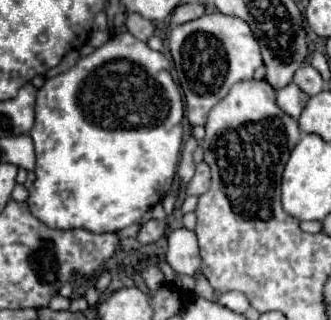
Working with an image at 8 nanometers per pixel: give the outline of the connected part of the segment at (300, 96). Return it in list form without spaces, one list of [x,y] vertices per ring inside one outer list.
[[[291,83],[291,85],[277,91],[277,103],[279,103],[281,111],[291,115],[293,119],[299,119],[303,107],[307,105],[307,99],[309,97],[295,83]]]

